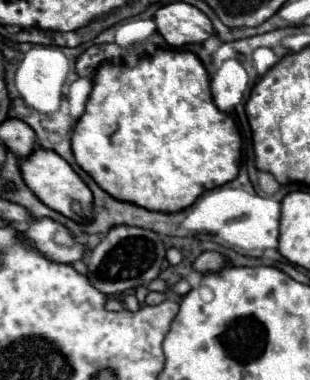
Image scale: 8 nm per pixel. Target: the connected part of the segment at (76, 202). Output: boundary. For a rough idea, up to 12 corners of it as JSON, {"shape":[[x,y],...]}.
{"shape":[[54,150],[20,160],[26,186],[52,210],[92,220],[92,192]]}

